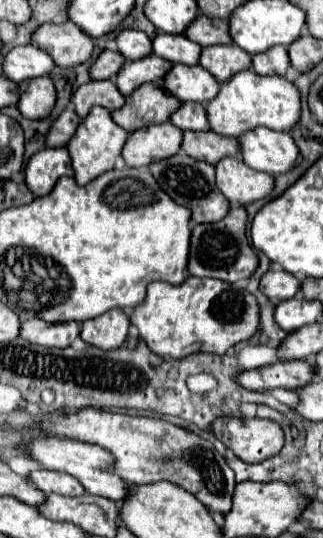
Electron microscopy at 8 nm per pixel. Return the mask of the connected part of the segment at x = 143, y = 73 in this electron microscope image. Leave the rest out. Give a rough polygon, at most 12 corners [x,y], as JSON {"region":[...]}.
{"region":[[148,55],[126,63],[116,85],[130,97],[144,83],[162,85],[170,61]]}

